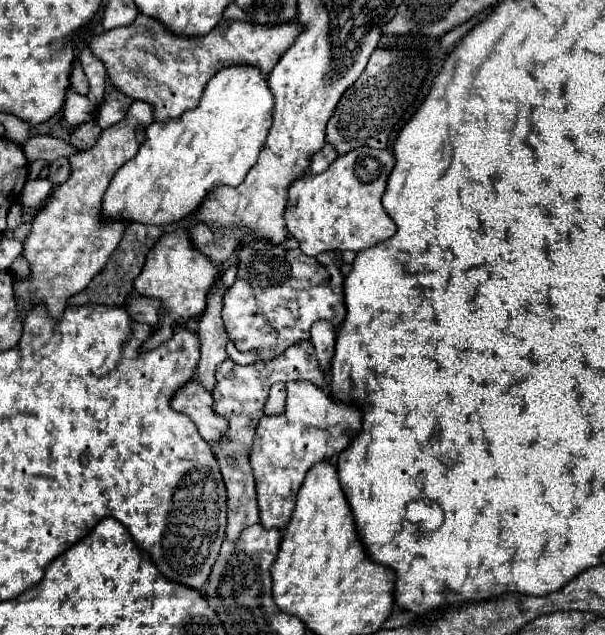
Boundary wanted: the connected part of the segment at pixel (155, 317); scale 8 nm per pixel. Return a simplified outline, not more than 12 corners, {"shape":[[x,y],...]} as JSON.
{"shape":[[155,298],[127,302],[131,320],[155,326],[159,304]]}

